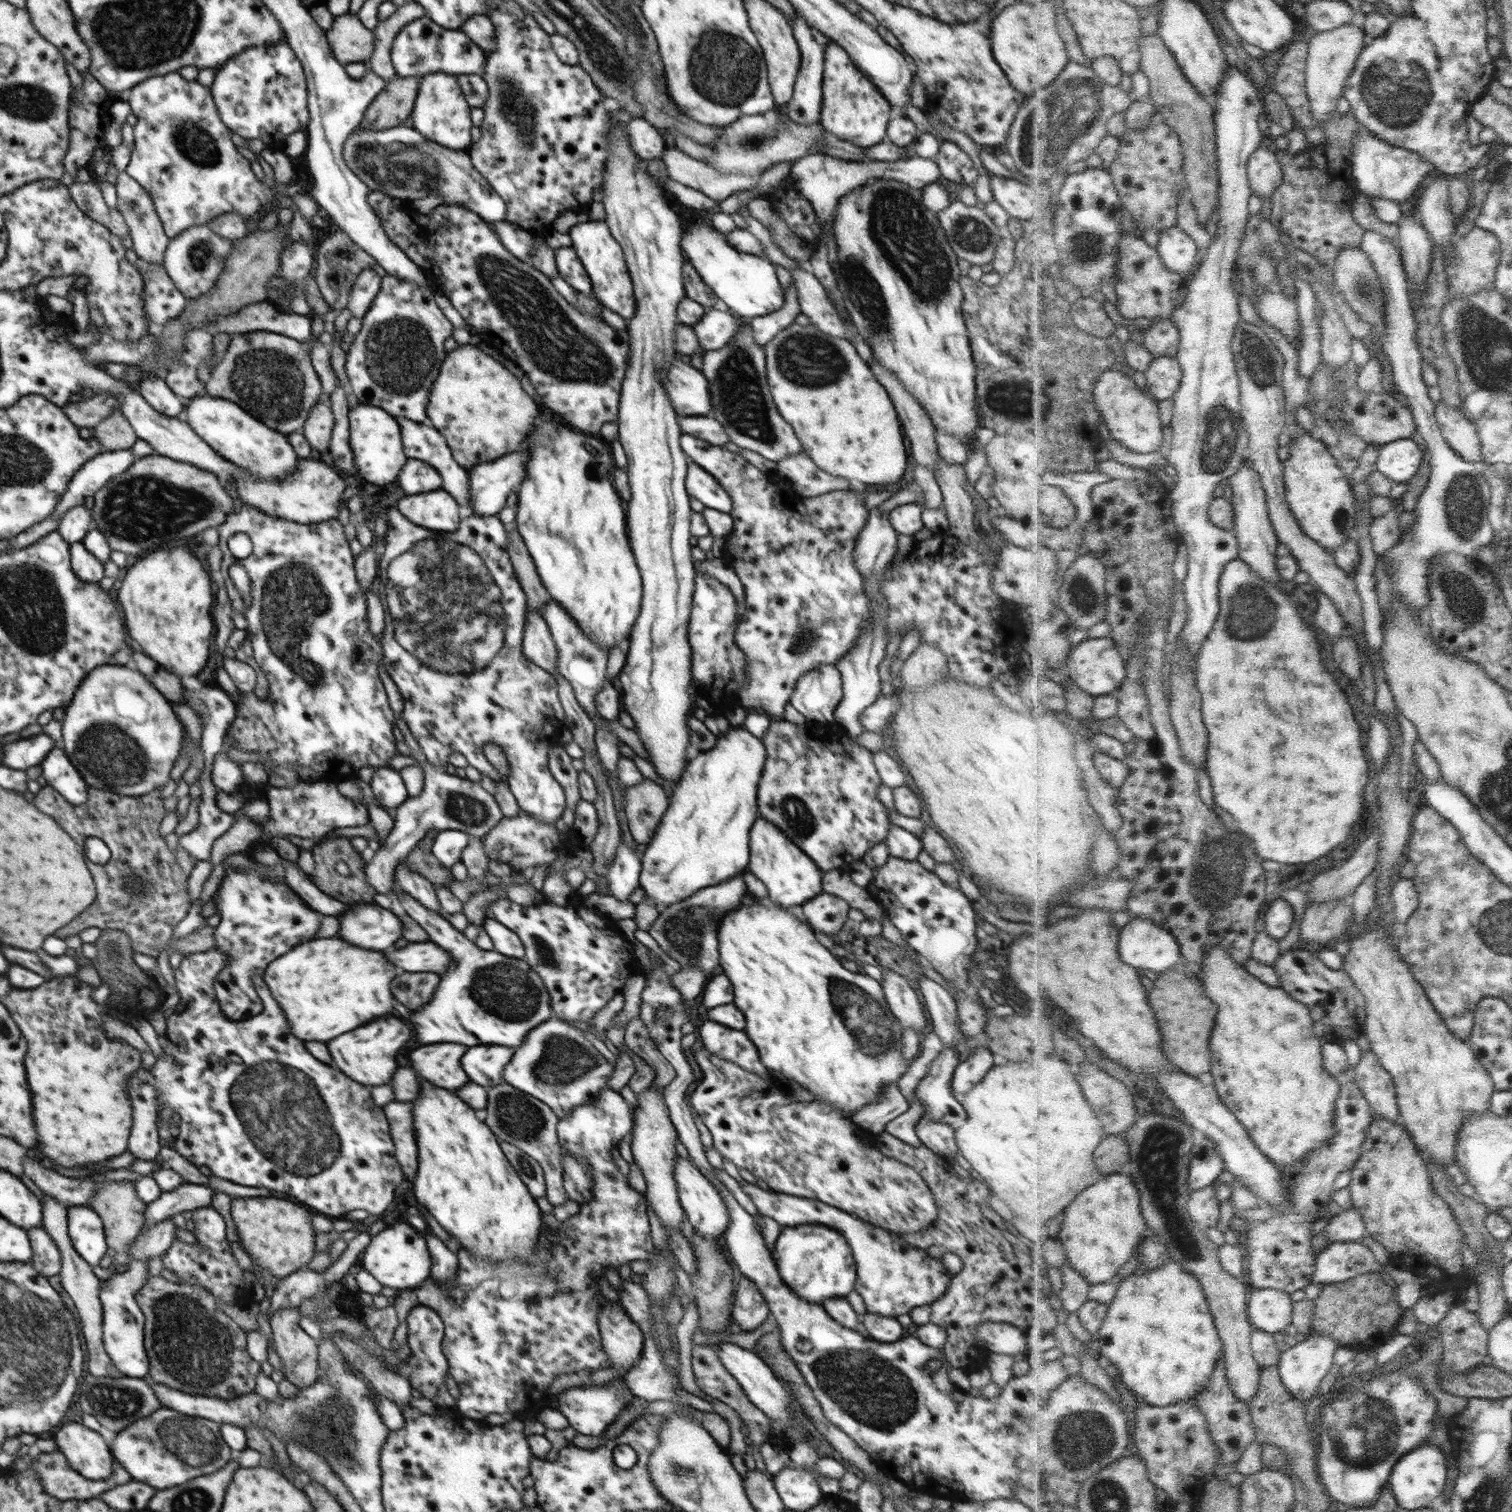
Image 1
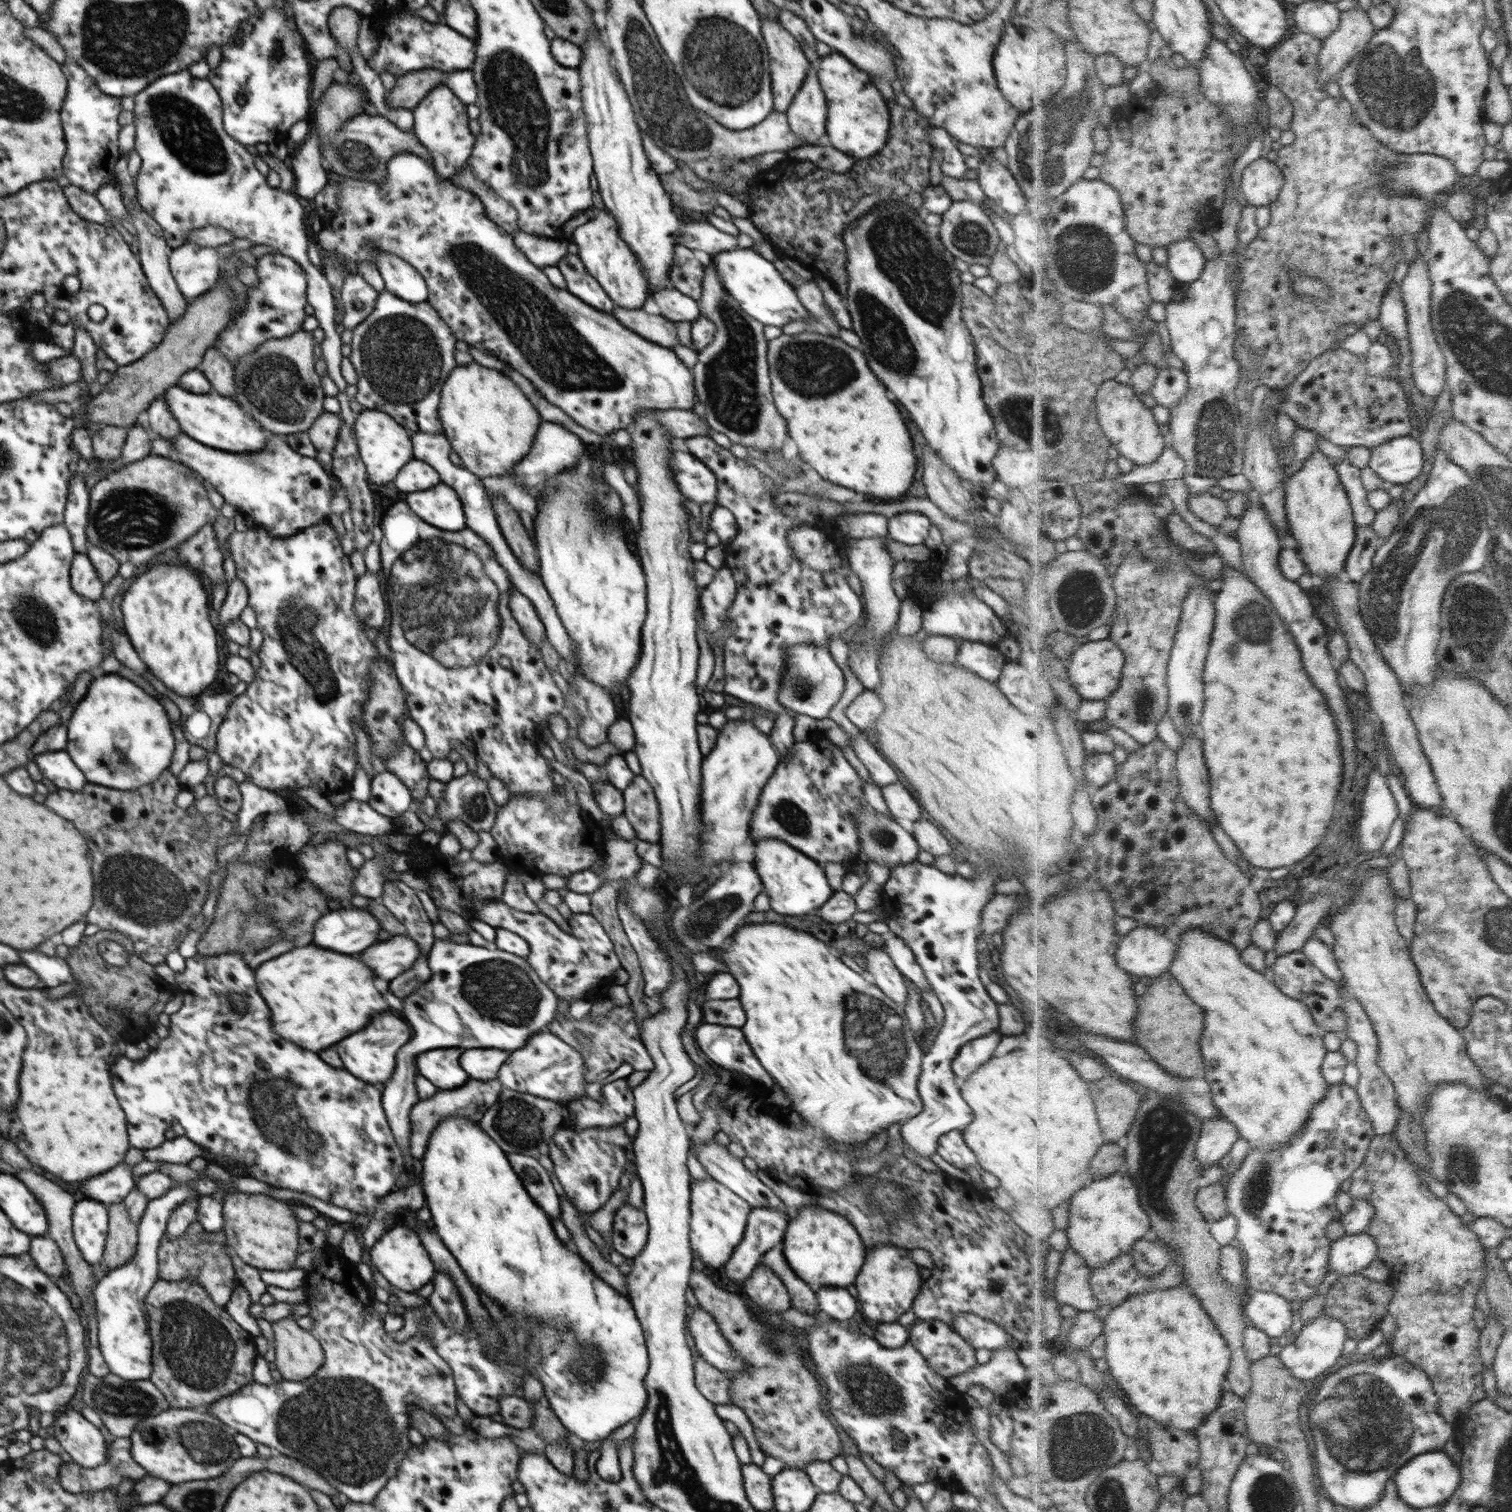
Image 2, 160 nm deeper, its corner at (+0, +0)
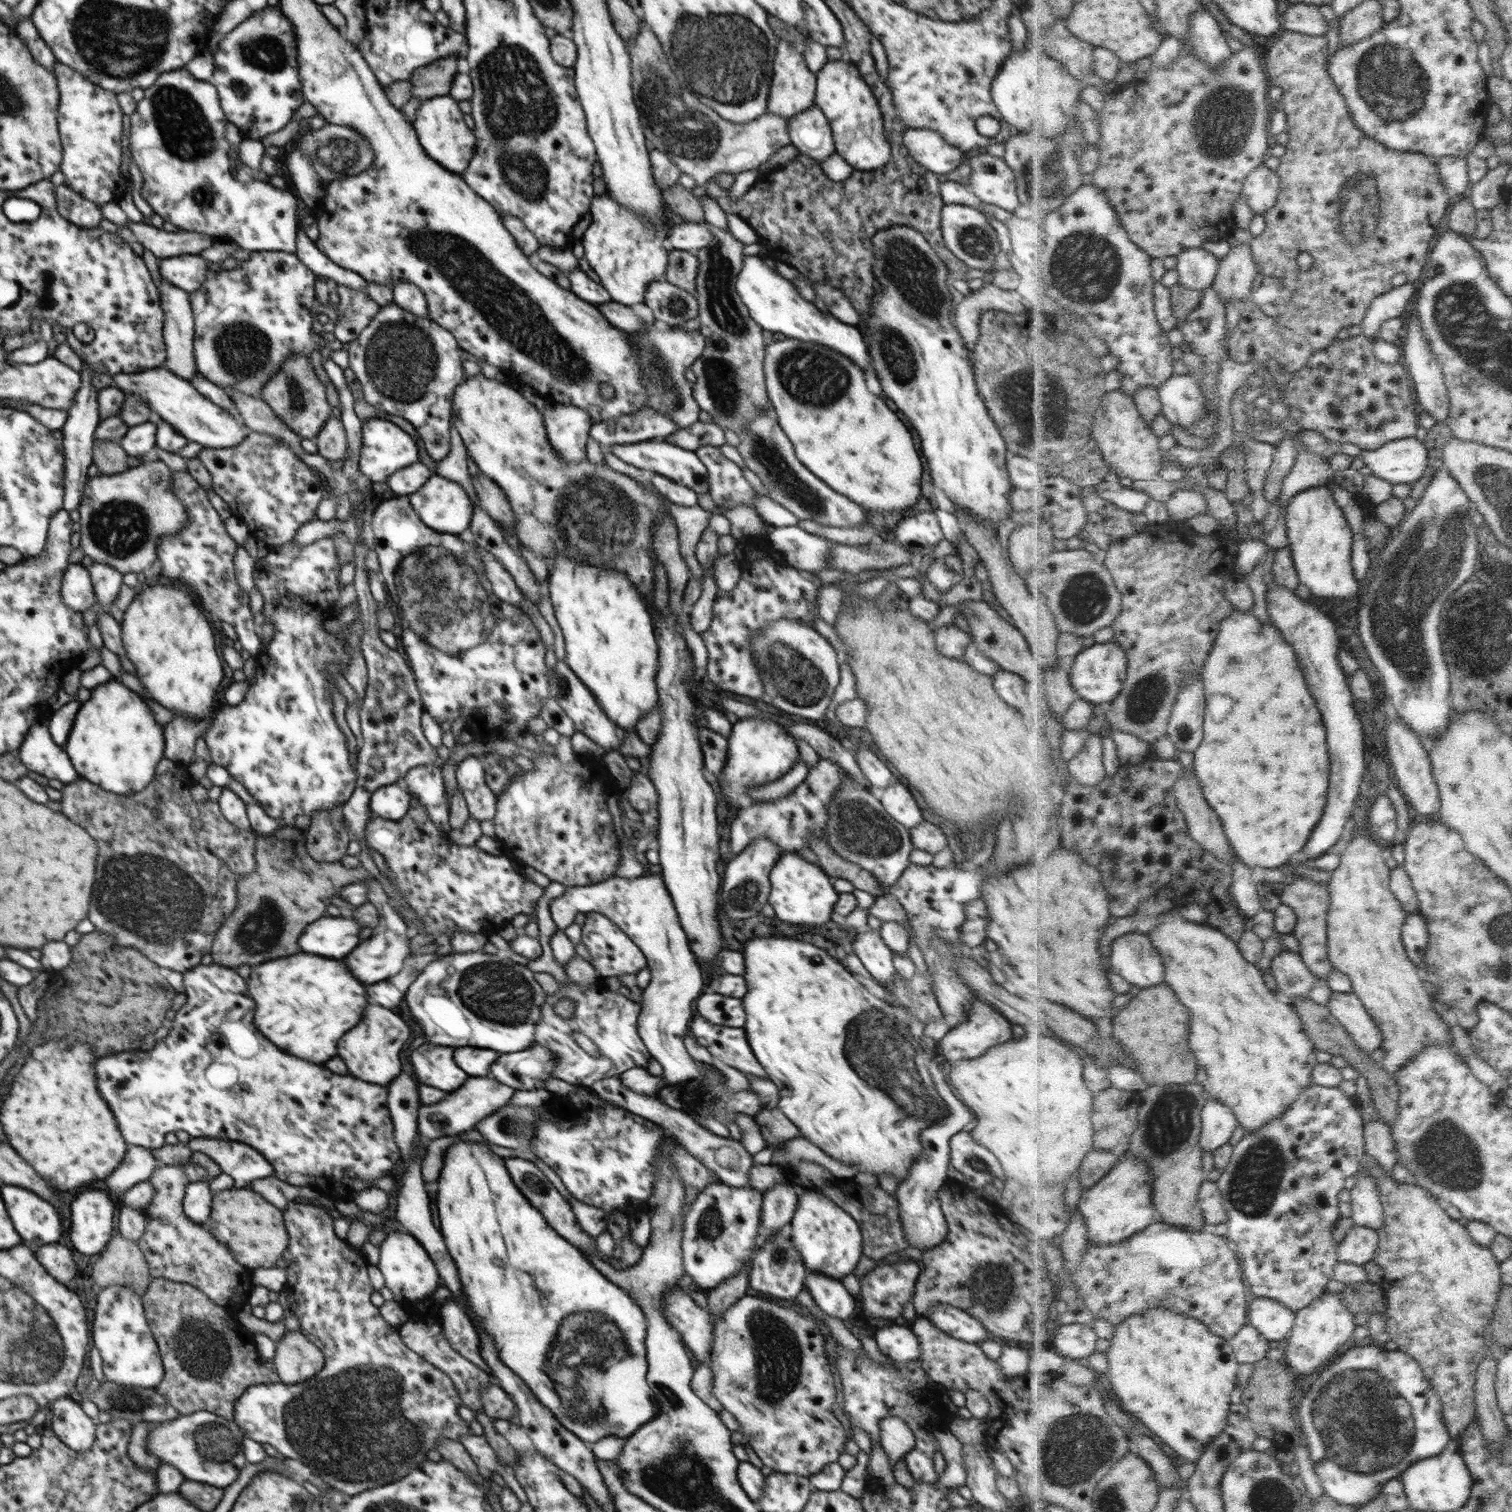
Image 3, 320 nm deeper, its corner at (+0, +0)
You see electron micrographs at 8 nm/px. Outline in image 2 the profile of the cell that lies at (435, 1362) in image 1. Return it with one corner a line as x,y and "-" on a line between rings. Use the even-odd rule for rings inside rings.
326,1245
322,1248
322,1252
316,1256
312,1261
312,1264
305,1270
305,1286
307,1287
307,1299
306,1303
309,1305
310,1315
314,1324
309,1330
309,1333
316,1338
323,1348
325,1361
319,1368
318,1372
314,1373
310,1378
303,1381
287,1381
282,1379
280,1382
274,1382
271,1385
260,1383
248,1383
247,1385
239,1388
238,1391
222,1397
220,1400
209,1404
204,1408
204,1412
208,1412
219,1421
222,1421
225,1425
237,1430
240,1434
245,1434
253,1441
265,1444
271,1449
278,1449
279,1452
286,1457
293,1460
300,1461
302,1464
314,1469
320,1476
326,1478
326,1482
331,1484
340,1494
345,1497
351,1505
370,1506
377,1494
382,1490
386,1483
397,1473
398,1465
404,1459
404,1454
411,1447
411,1440
409,1439
409,1427
411,1426
411,1406
416,1408
423,1408
428,1414
440,1419
441,1416
456,1416
456,1397
457,1388
453,1379
453,1372
449,1367
449,1364
435,1353
434,1347
431,1345
431,1340
425,1336
425,1328
423,1323
418,1324
419,1332
417,1332
411,1339
406,1339
406,1342
399,1343
391,1338
391,1334
384,1330
383,1318
374,1310
373,1301
374,1297
366,1289
366,1284
357,1273
356,1264
346,1260
340,1253
334,1248
-
308,1285
313,1286
319,1290
317,1293
309,1291

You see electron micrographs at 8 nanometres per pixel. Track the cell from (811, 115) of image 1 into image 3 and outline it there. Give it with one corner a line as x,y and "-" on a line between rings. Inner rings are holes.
816,104
804,112
786,120
791,144
802,155
807,155
819,164
835,152
833,134
821,108

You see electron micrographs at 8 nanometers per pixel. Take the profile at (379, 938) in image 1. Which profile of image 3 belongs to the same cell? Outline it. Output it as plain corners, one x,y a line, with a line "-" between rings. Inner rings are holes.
332,914
332,918
320,918
312,926
304,928
300,936
300,950
326,958
342,958
356,946
359,922

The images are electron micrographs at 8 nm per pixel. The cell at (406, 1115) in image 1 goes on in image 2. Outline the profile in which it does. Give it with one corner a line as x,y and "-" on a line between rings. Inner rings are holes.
470,1080
466,1082
462,1088
458,1090
446,1090
446,1092
438,1092
432,1098
419,1100
410,1111
411,1136
409,1137
409,1147
413,1158
422,1159
426,1152
426,1147
431,1137
432,1131
440,1124
441,1120
447,1116
459,1116
460,1118
468,1118
478,1122
484,1113
498,1100
502,1092
502,1086
496,1080
490,1082
478,1082
478,1080

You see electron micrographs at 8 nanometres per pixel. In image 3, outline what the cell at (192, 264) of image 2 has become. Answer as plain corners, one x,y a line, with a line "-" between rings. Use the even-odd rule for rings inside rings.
177,255
159,260
159,272
168,283
189,294
196,293
206,282
208,262
198,255

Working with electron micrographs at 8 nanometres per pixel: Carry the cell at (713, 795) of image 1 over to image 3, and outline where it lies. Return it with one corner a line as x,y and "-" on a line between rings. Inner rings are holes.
750,718
732,723
732,733
728,736
728,761
724,763
722,777
718,779
724,800
731,810
745,809
754,802
749,796
749,788
766,785
788,773
801,758
798,742
786,730
770,719

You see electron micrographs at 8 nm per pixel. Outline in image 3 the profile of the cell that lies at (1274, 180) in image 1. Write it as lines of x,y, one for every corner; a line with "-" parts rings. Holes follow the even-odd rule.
1264,163
1252,171
1245,182
1245,195
1257,214
1266,215
1279,201
1281,193
1281,176

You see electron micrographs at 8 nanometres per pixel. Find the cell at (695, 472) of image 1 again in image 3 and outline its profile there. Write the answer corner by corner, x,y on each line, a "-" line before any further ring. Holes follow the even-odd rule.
662,439
642,441
634,444
613,444
611,450
622,462
631,464
642,470
651,470
652,472
666,476
678,484
683,484
694,490
697,494
704,494
709,491
709,474
704,463
699,456
691,450
684,450
679,446
674,446
671,442

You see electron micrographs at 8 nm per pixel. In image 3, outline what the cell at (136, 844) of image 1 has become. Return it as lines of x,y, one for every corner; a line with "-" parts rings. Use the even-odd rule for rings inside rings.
163,759
158,762
158,768
162,768
162,782
156,780
156,782
152,782
144,790
134,794
114,794
82,778
69,782
61,790
62,798
60,804
62,804
64,816
68,816
72,822
76,822
82,828
86,828
90,832
90,836
98,842
98,848
100,848
100,866
96,866
96,884
94,884
94,896
92,896
90,914
88,914
88,918
90,918
90,922
95,926
95,930
111,934
120,946
139,950
152,962
161,966
163,971
169,969
183,974
187,970
198,966
200,960
202,960
202,956
212,954
213,942
217,931
235,909
237,903
237,894
235,891
237,890
238,881
245,874
254,873
257,868
255,860
255,838
257,834
253,831
240,831
239,828
228,822
221,813
217,801
209,799
204,800
203,803
194,801
190,792
192,792
192,788
194,788
196,782
190,778
187,765
-
192,820
200,820
202,822
202,830
200,832
194,833
194,830
192,830
-
213,898
218,898
218,902
222,903
216,907
212,907

